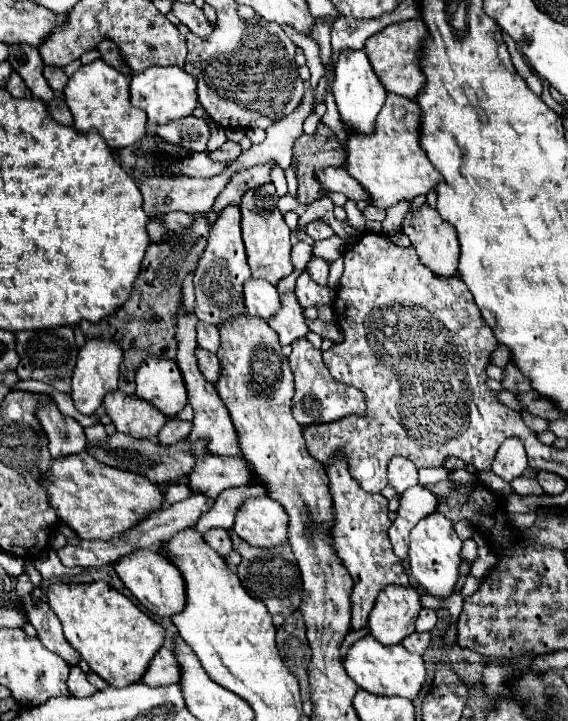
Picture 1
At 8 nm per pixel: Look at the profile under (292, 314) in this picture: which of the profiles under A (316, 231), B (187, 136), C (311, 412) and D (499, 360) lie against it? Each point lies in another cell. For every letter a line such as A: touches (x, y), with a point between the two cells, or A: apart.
A: apart
B: apart
C: touches (298, 338)
D: apart

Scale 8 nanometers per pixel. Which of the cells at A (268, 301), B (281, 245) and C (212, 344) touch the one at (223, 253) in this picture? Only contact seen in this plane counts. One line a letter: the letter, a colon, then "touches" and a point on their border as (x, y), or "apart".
A: touches (242, 294)
B: touches (243, 241)
C: touches (208, 322)

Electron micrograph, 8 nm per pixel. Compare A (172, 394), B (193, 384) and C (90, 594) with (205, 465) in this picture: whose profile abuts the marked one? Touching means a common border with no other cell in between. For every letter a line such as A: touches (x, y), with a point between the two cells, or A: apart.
A: apart
B: touches (225, 455)
C: apart

